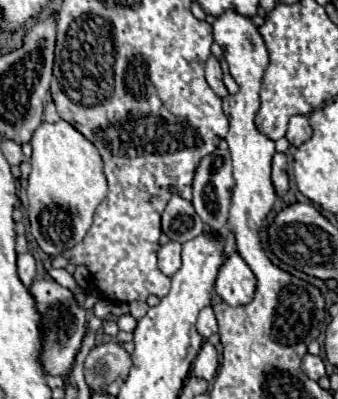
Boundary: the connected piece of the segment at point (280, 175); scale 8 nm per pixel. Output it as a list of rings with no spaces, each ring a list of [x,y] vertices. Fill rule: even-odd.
[[[274,154],[272,160],[272,184],[278,196],[284,196],[288,192],[288,174],[286,174],[286,156],[284,154]]]

